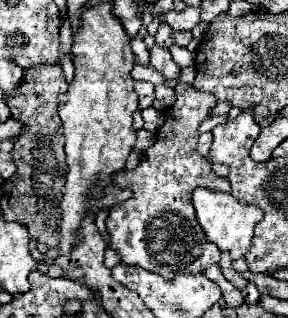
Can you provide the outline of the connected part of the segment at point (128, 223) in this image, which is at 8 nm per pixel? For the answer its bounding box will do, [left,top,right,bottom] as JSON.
[107,83,229,281]

